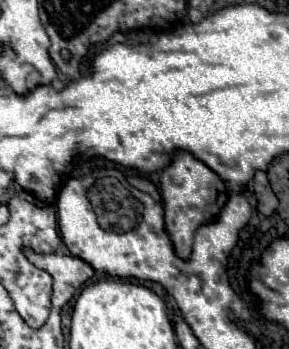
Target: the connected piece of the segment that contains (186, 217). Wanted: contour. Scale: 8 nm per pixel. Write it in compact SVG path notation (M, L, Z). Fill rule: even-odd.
M177 150L171 158L171 164L159 172L159 184L161 184L161 196L163 196L163 208L165 208L165 226L173 240L175 252L181 258L189 258L193 234L199 224L211 220L211 216L217 216L221 208L227 202L227 184L213 172L209 166L205 166L201 160L193 158L187 150Z

